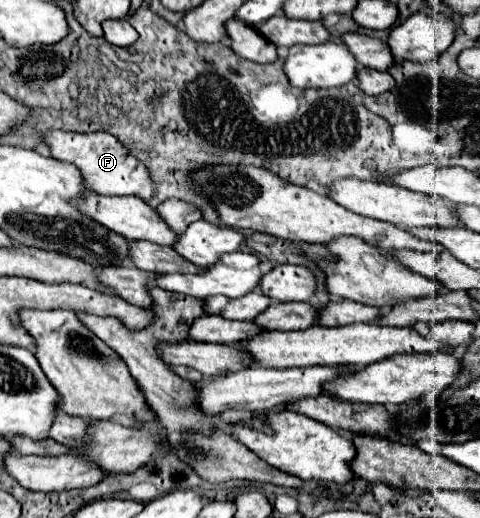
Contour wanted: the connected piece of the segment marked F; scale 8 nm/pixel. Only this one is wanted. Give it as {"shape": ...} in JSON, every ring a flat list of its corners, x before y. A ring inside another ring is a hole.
{"shape":[[53,130,45,136,45,144,51,148,53,158,75,164,83,172,85,186,97,194,105,194,105,196,133,194,143,200,149,200,155,194,155,182,151,180,145,164,141,164,135,156,131,156,129,150,125,150,125,146,107,132,79,134,79,132]]}

